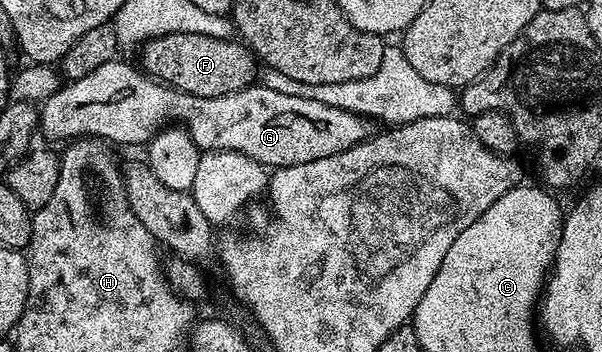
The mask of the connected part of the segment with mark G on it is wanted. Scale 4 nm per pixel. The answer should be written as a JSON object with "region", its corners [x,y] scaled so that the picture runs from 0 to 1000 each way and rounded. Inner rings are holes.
{"region":[[[188,170],[169,182],[169,193],[156,193],[150,216],[136,216],[108,230],[100,253],[70,290],[65,304],[68,384],[75,381],[86,403],[105,406],[108,398],[148,389],[163,392],[174,406],[194,403],[199,415],[233,415],[251,403],[261,369],[281,352],[297,352],[316,398],[334,432],[347,426],[387,426],[397,438],[415,443],[440,477],[463,477],[508,466],[515,455],[535,455],[542,443],[555,443],[561,432],[575,432],[595,409],[601,409],[621,378],[621,358],[610,335],[588,318],[575,318],[568,307],[555,307],[548,295],[535,295],[505,267],[482,273],[462,261],[457,241],[432,244],[420,239],[405,256],[382,261],[375,273],[337,278],[316,273],[309,261],[261,233],[257,222],[241,210],[224,185],[216,188],[201,170]]]}

